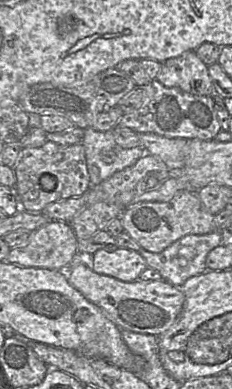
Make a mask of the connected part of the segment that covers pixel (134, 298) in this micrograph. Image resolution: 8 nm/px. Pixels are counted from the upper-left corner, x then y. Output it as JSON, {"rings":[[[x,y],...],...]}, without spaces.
{"rings":[[[79,254],[74,257],[73,265],[65,272],[69,283],[88,301],[98,306],[120,329],[161,335],[171,327],[183,308],[184,294],[181,288],[163,279],[120,281],[96,273],[85,262],[80,261]]]}

